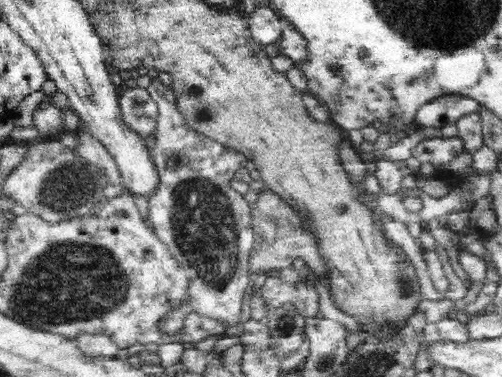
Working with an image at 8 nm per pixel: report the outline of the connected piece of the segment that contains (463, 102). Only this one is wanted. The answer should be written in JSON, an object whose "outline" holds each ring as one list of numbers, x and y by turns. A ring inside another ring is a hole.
{"outline":[[440,96,428,104,421,105,414,121,421,131,436,132,445,125,455,124,463,115,477,112,478,108,482,108,481,105,466,96]]}

